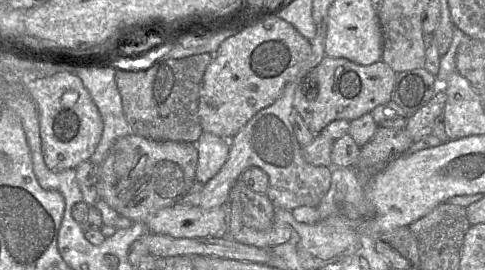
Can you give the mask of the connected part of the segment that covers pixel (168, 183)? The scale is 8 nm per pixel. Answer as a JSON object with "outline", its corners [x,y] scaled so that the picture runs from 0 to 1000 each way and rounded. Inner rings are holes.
{"outline":[[[280,496],[241,511],[206,615],[202,737],[276,826],[295,826],[322,785],[365,756],[404,674],[404,533],[313,519]]]}

